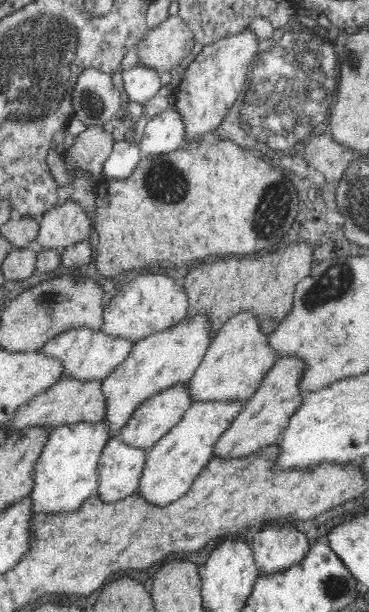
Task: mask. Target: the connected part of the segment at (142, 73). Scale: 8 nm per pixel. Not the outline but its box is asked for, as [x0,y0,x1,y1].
[123,65,161,104]

